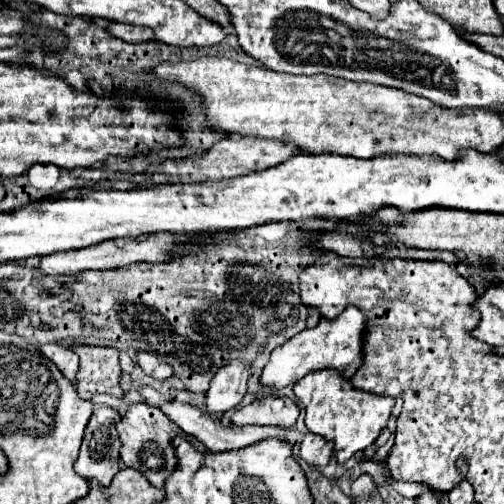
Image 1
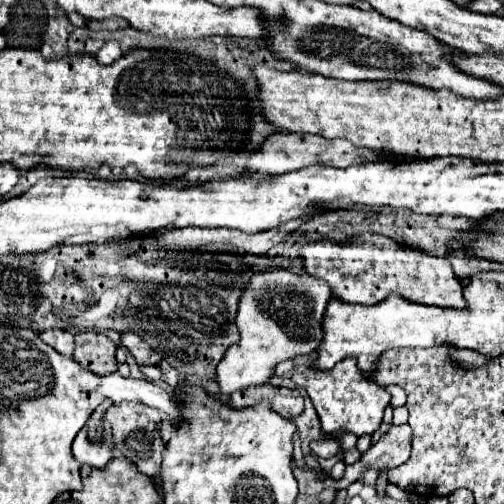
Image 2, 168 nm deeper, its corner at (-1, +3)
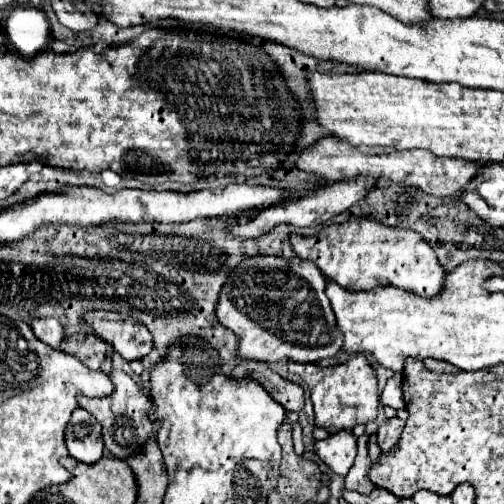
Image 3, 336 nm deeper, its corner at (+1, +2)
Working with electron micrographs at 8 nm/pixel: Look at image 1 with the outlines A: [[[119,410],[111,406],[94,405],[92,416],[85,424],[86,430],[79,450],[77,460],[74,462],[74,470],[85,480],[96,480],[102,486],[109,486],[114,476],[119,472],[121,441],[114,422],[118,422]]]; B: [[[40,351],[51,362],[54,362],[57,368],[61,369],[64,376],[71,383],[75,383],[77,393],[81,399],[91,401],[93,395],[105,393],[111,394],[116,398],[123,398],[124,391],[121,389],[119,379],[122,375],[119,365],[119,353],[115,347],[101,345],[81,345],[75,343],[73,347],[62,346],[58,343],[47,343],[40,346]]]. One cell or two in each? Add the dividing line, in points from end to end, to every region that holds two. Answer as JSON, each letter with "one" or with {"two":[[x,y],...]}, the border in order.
{"A":"one","B":{"two":[[72,347],[78,356],[75,382]]}}

